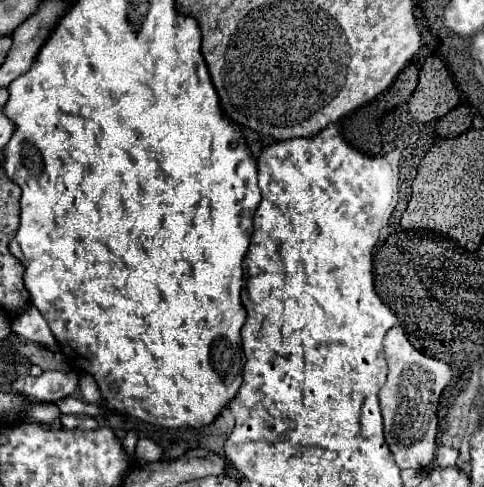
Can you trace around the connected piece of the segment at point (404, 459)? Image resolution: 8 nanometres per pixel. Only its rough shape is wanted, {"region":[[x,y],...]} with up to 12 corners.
{"region":[[385,336],[379,390],[385,440],[401,470],[435,458],[437,386],[451,366]]}

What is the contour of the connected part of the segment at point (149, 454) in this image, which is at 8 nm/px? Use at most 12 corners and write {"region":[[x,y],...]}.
{"region":[[151,438],[135,446],[139,464],[159,460],[163,450]]}

